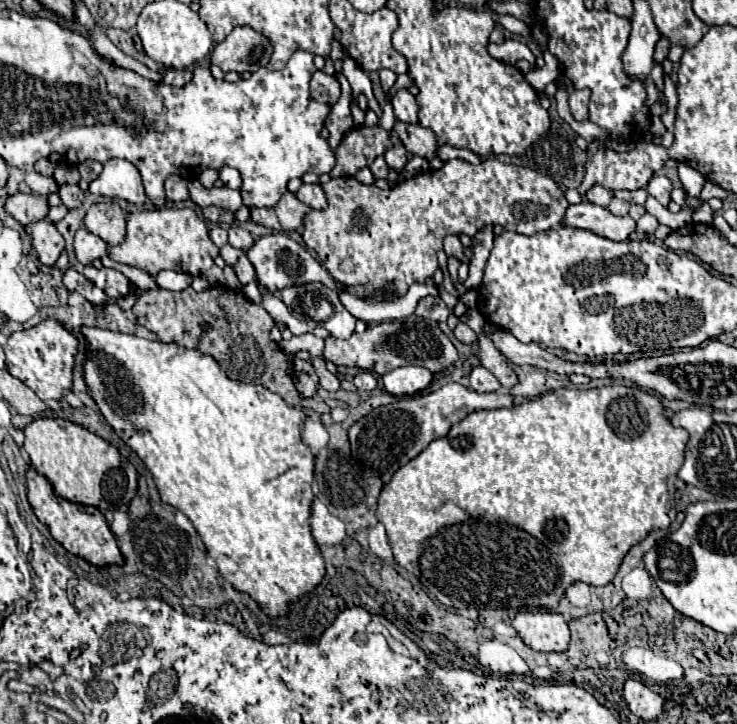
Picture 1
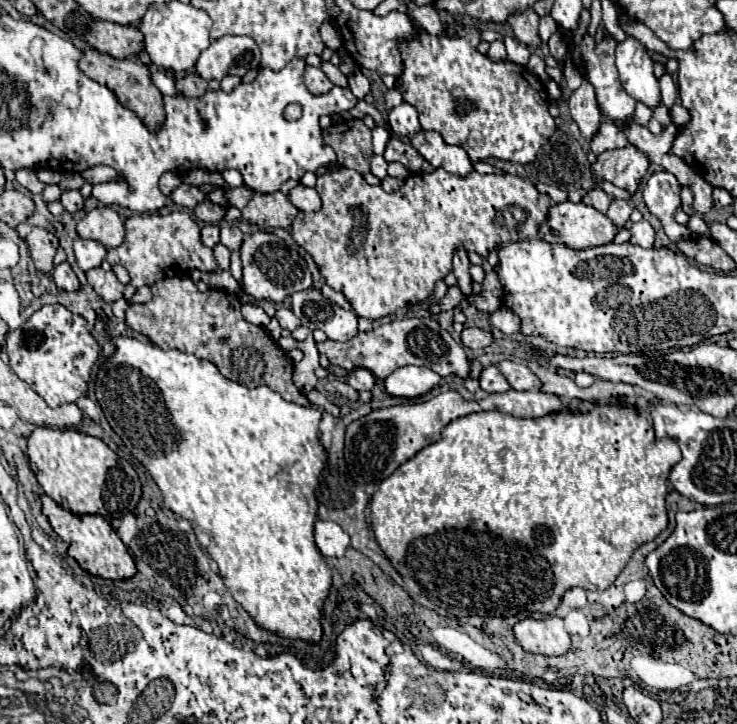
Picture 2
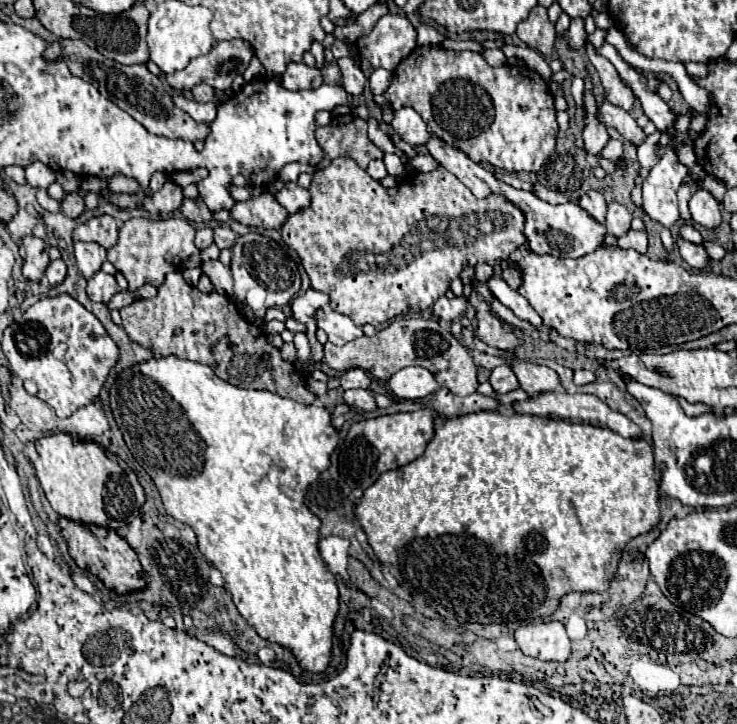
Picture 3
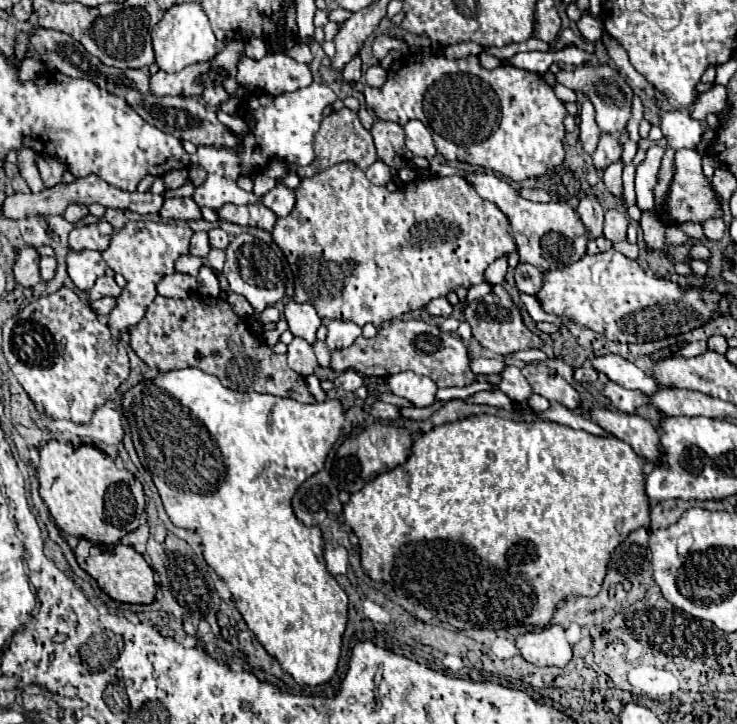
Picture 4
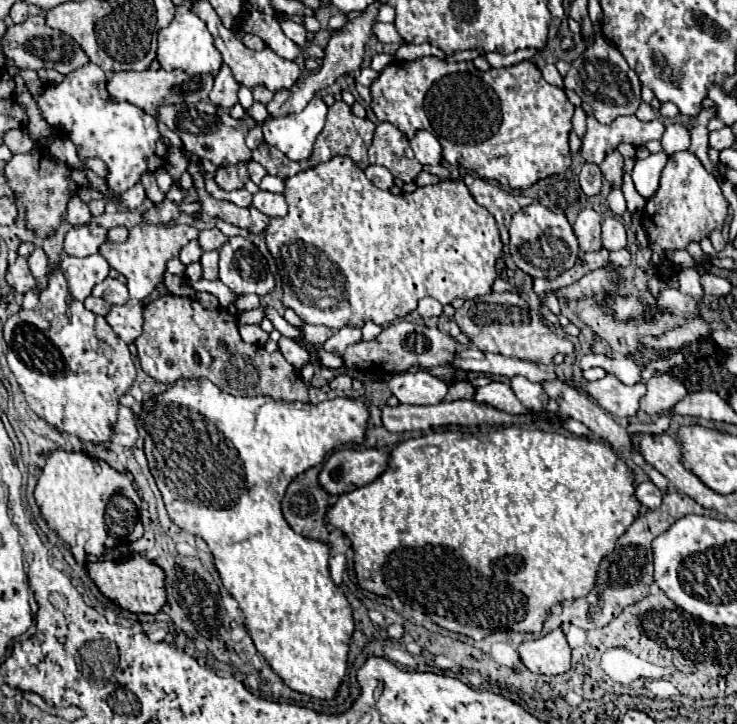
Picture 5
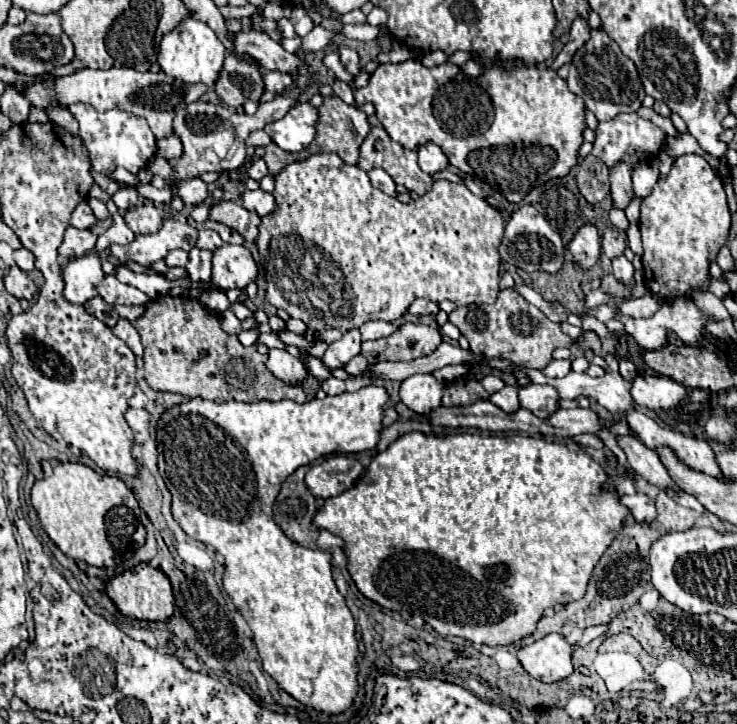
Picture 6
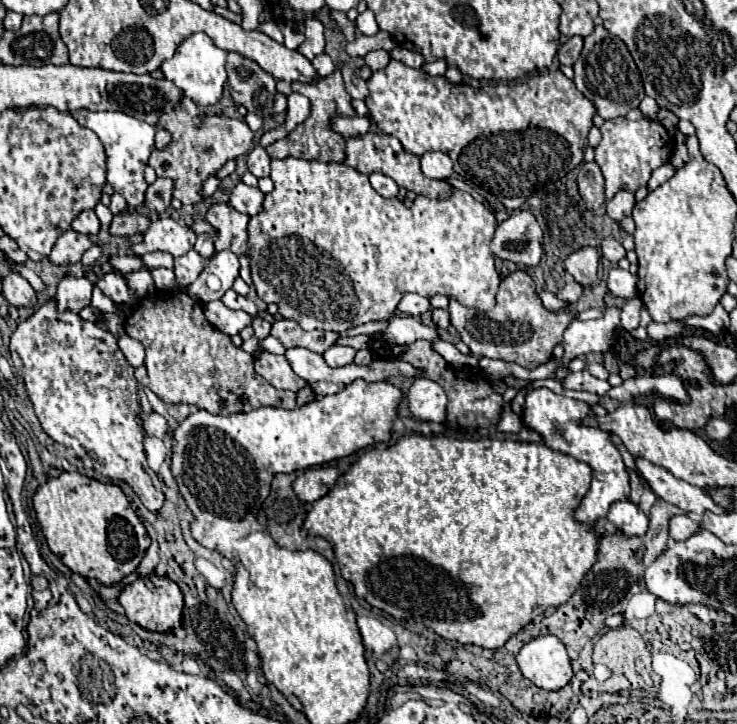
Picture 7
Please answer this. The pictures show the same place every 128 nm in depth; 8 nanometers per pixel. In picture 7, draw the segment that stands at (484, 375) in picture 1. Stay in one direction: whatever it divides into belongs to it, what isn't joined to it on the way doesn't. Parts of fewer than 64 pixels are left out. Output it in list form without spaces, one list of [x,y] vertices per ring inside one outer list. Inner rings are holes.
[[[538,388],[526,396],[522,420],[524,420],[524,426],[536,430],[554,452],[570,454],[570,456],[586,462],[594,470],[592,486],[576,510],[576,520],[586,522],[586,524],[594,524],[598,518],[608,514],[610,506],[616,500],[626,500],[630,496],[630,482],[628,482],[628,472],[624,468],[622,456],[620,456],[618,448],[610,442],[608,432],[604,432],[600,428],[576,424],[580,418],[584,418],[588,414],[592,414],[592,410],[586,402],[554,394],[548,388]]]

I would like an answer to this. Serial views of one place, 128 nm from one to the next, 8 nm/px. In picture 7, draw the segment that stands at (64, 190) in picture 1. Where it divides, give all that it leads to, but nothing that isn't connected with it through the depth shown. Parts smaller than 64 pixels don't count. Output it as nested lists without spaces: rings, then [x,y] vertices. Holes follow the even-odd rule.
[[[84,210],[80,212],[74,220],[72,220],[72,228],[80,234],[88,234],[88,236],[96,236],[100,230],[100,222],[94,214],[94,210]]]

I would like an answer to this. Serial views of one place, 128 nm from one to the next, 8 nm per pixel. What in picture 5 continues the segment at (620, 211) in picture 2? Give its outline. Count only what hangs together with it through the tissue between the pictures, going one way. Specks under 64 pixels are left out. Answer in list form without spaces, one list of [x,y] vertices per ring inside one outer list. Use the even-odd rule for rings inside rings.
[[[606,216],[602,222],[602,246],[608,250],[626,248],[626,226],[618,216]]]

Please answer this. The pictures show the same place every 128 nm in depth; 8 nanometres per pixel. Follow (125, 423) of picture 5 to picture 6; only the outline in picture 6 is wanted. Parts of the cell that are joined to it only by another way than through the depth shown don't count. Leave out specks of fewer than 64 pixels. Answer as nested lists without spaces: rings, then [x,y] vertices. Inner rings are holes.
[[[128,408],[126,414],[124,414],[124,418],[126,418],[128,426],[134,432],[134,442],[142,444],[148,438],[148,412],[146,410]]]

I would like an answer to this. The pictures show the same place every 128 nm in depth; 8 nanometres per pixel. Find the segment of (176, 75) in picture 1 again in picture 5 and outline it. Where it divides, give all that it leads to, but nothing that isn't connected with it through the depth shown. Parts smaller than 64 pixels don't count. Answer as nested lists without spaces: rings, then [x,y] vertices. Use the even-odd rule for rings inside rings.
[[[224,64],[214,80],[214,88],[210,92],[210,102],[224,110],[230,110],[238,102],[238,96],[236,96],[238,88],[240,88],[240,84],[236,84],[230,68]]]

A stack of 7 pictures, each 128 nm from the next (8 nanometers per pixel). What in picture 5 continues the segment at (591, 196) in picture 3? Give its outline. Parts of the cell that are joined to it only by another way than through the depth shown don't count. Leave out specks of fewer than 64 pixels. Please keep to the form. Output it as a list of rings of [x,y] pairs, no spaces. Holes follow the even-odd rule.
[[[584,208],[576,222],[574,222],[574,232],[578,236],[578,242],[580,242],[580,248],[582,252],[590,252],[590,250],[598,250],[602,246],[602,240],[600,240],[600,224],[602,224],[602,216],[592,210],[592,208]]]

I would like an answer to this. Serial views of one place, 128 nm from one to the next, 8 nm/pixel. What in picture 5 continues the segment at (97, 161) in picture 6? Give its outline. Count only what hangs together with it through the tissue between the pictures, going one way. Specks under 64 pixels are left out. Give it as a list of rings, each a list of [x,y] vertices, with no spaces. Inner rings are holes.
[[[86,64],[78,72],[64,76],[64,80],[60,84],[48,84],[42,94],[34,96],[34,100],[36,100],[44,120],[48,122],[48,126],[56,132],[64,130],[64,134],[74,142],[80,158],[100,158],[106,164],[106,168],[108,168],[106,182],[116,194],[122,194],[128,188],[132,188],[140,180],[140,176],[148,172],[150,162],[154,162],[154,160],[160,162],[158,168],[164,164],[164,156],[158,152],[166,144],[162,142],[162,136],[158,132],[158,122],[144,110],[136,108],[134,104],[110,100],[108,92],[106,92],[106,74],[96,64]]]

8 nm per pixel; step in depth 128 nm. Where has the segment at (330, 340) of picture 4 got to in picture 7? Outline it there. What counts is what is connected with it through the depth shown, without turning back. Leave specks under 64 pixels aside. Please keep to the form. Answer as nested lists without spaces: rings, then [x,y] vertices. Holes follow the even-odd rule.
[[[334,344],[332,348],[328,348],[328,352],[324,352],[324,360],[328,366],[346,366],[354,360],[356,350],[352,346],[342,346],[342,344]]]

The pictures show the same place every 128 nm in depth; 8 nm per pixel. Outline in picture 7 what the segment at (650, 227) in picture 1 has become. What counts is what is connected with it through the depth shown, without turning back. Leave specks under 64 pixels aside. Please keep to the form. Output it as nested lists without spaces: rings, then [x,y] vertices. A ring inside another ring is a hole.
[[[614,266],[608,276],[608,290],[620,298],[632,298],[636,294],[636,276],[620,266]]]

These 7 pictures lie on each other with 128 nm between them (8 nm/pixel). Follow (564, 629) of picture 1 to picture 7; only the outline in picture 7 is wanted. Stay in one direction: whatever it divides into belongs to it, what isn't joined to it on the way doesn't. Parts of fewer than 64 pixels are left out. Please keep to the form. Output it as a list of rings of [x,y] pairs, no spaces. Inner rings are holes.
[[[556,636],[534,638],[516,654],[516,662],[524,678],[542,690],[564,688],[572,678],[566,646]]]

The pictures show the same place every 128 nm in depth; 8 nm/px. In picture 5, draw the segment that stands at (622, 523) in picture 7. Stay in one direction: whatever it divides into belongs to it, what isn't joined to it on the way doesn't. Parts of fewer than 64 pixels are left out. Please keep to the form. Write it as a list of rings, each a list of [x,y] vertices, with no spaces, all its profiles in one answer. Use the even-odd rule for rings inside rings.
[[[642,482],[636,486],[636,498],[640,500],[642,506],[654,510],[654,508],[660,508],[662,504],[662,498],[664,498],[664,490],[660,490],[658,486],[654,486],[654,482]]]

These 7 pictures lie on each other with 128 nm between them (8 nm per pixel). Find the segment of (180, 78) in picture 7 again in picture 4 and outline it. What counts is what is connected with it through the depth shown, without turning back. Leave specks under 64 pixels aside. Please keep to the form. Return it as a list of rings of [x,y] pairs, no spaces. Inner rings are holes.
[[[196,2],[176,4],[176,6],[168,8],[164,12],[162,20],[152,28],[150,36],[152,36],[152,44],[154,44],[156,64],[164,72],[180,72],[188,64],[210,60],[218,52],[216,38],[214,38],[214,32],[210,28],[208,16],[206,16],[204,8]]]

